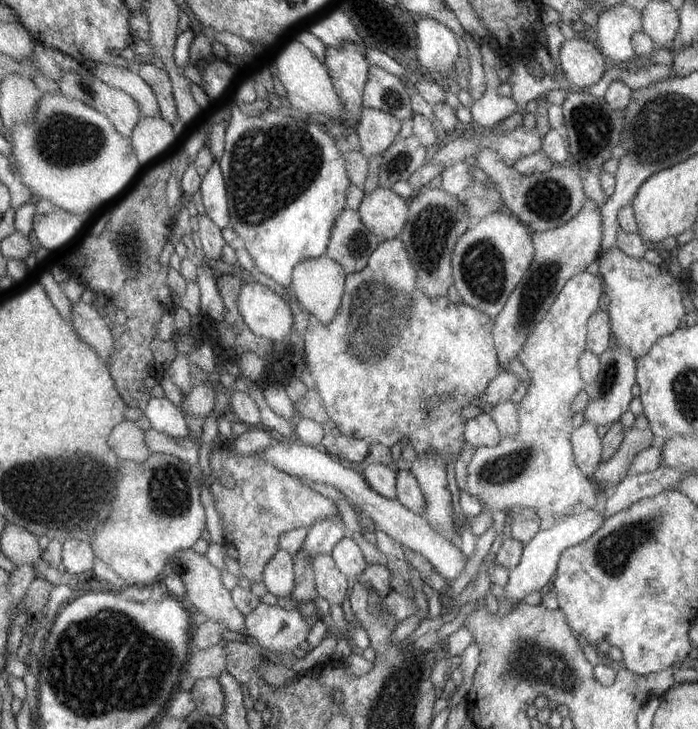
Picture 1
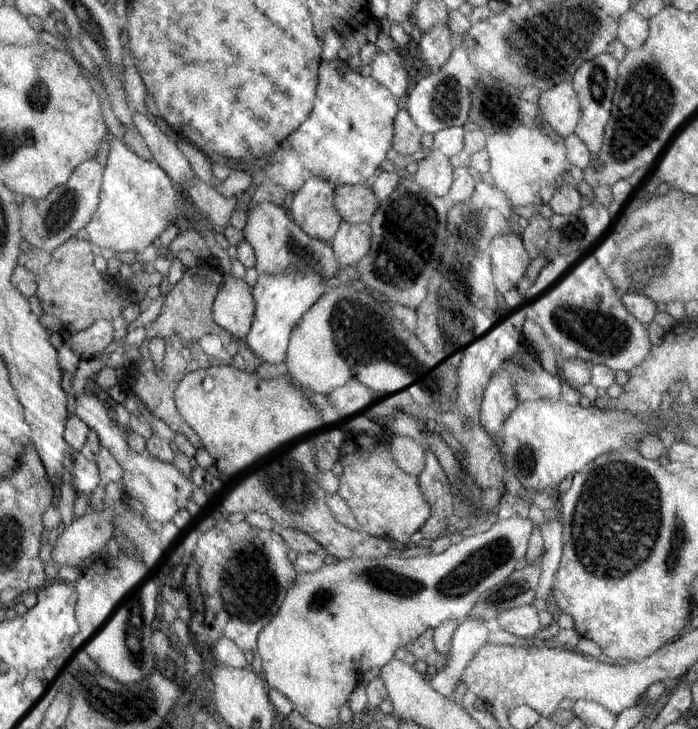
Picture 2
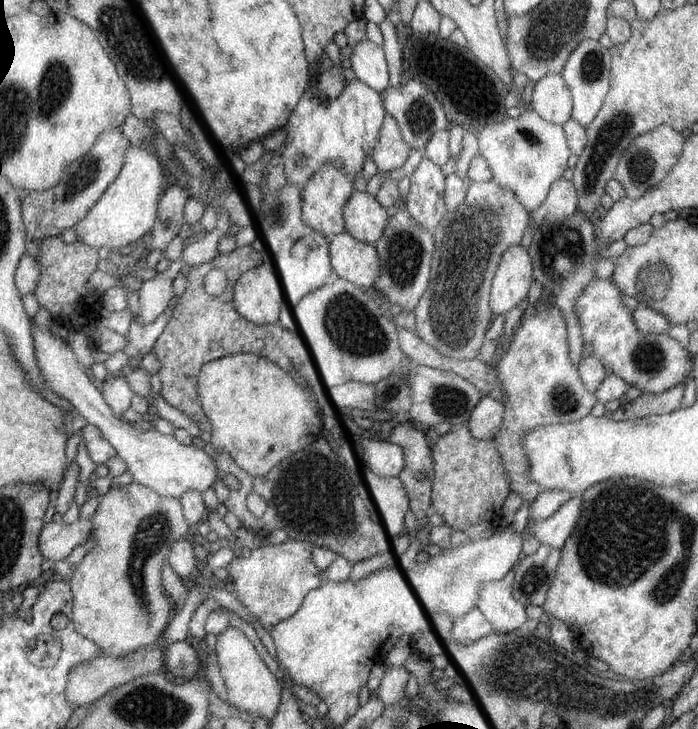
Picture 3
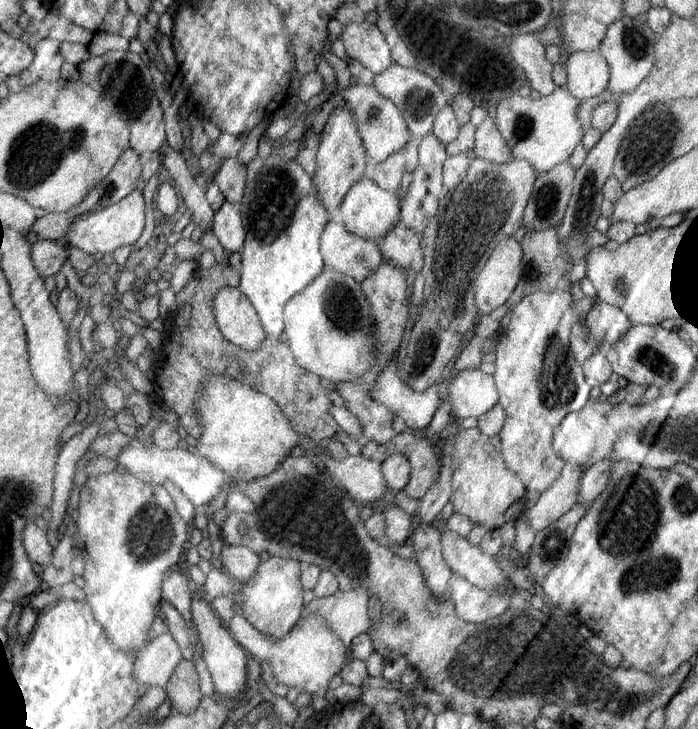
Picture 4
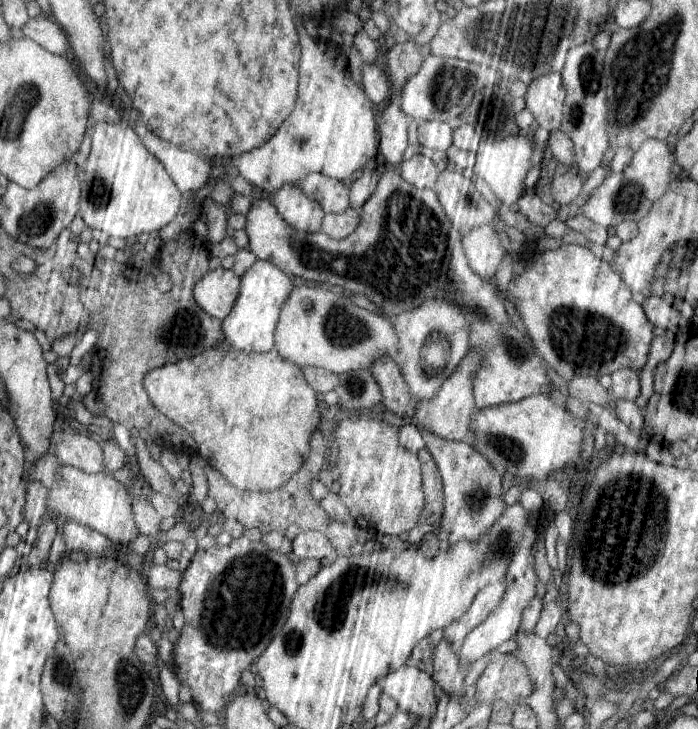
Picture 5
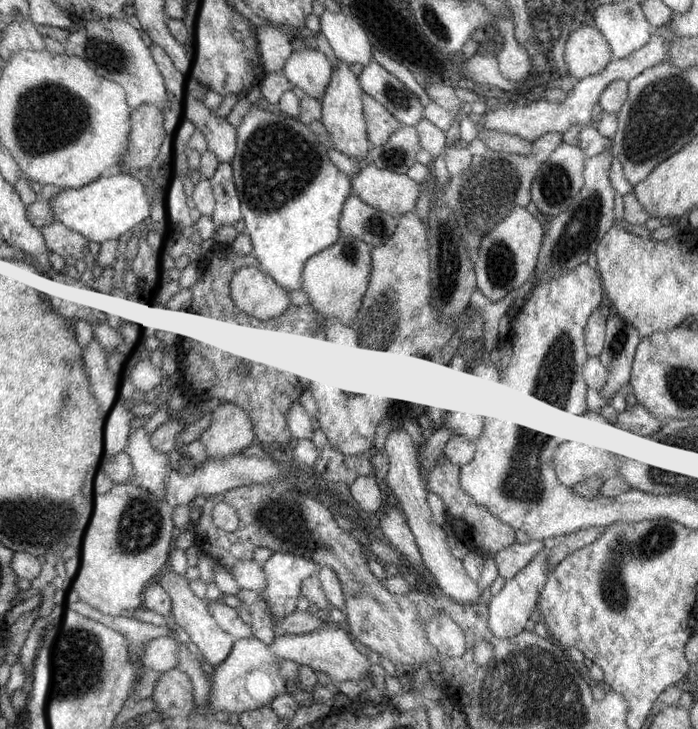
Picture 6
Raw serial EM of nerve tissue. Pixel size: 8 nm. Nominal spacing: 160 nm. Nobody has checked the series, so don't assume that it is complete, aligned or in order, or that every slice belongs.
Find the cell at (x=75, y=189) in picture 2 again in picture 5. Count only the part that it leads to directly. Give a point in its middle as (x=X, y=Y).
(x=36, y=217)

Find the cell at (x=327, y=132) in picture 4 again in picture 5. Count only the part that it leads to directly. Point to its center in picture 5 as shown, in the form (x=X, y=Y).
(x=299, y=211)

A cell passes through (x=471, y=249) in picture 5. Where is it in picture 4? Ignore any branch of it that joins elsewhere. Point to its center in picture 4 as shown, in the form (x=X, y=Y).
(x=496, y=283)

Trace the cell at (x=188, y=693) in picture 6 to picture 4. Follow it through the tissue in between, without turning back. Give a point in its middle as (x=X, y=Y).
(x=183, y=692)

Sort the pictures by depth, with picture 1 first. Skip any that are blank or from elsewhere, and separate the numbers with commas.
1, 6, 4, 3, 2, 5

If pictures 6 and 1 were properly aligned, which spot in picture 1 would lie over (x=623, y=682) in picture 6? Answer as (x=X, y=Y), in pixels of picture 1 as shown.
(x=633, y=661)

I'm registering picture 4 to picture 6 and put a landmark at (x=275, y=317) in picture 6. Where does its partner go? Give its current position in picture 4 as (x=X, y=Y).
(x=267, y=354)

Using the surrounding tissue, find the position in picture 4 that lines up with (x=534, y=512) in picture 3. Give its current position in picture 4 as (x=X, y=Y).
(x=544, y=496)

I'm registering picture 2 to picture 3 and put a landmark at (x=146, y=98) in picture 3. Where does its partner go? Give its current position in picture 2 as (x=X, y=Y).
(x=130, y=125)

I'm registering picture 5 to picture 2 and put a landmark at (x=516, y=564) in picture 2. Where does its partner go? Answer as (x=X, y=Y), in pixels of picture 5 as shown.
(x=519, y=565)

